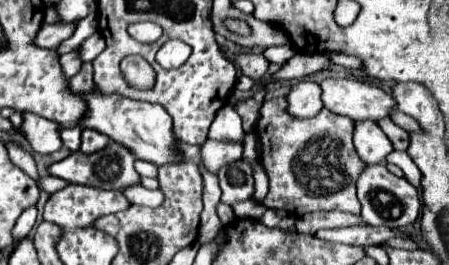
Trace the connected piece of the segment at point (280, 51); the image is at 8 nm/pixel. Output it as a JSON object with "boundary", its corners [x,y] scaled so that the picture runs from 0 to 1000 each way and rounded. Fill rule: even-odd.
{"boundary":[[[637,166],[637,174],[606,174],[588,189],[588,211],[597,234],[615,234],[615,242],[633,242],[655,211],[655,174]]]}

